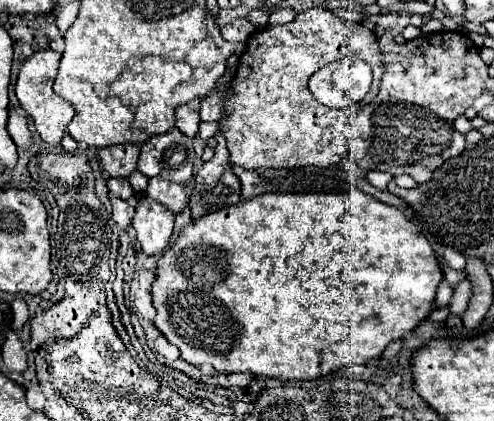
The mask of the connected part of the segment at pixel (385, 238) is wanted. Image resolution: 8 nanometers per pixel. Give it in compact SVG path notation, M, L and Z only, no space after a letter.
M354 188L339 193L266 194L202 216L198 222L192 222L182 230L178 240L158 260L158 274L152 284L154 308L158 310L154 324L170 344L178 346L180 358L194 366L210 362L218 372L224 374L250 372L254 376L278 376L282 380L308 380L350 367L350 364L368 364L370 360L380 358L390 342L402 340L404 334L412 332L428 318L428 314L434 310L436 290L442 280L442 268L422 230L408 216L404 216L402 210L382 204L370 194Z

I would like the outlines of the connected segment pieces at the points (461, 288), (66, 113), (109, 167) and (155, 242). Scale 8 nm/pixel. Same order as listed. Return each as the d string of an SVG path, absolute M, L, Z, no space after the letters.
M468 278L462 280L462 282L456 286L456 290L454 290L454 296L452 296L452 302L450 302L450 314L462 316L462 314L466 312L466 308L468 308L468 302L470 302L472 292L474 292L472 282L470 282Z
M40 50L36 54L32 54L18 72L18 80L16 80L16 96L22 104L22 108L26 110L26 114L34 120L34 128L40 134L40 138L52 146L60 144L64 134L66 134L66 126L70 124L70 120L74 118L74 108L70 102L62 100L54 90L54 80L58 74L58 66L60 66L60 54L56 54L54 50Z
M122 144L122 146L108 146L100 148L100 164L112 178L128 178L138 164L140 146Z
M144 196L136 206L132 226L136 230L136 240L140 242L144 254L154 256L160 254L170 242L174 228L174 214L166 210L162 204Z

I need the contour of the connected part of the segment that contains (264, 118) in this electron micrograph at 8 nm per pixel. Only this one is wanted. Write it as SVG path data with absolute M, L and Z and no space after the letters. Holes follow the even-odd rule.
M324 8L296 14L290 24L256 30L248 40L248 48L240 56L232 82L232 96L224 102L228 118L220 132L226 136L230 160L242 168L326 168L340 162L348 152L346 138L336 134L340 132L342 120L354 114L360 106L372 102L378 94L382 76L382 68L378 68L378 52L380 48L374 32ZM346 56L364 60L374 72L374 82L370 94L362 102L346 110L334 110L312 96L308 80L312 72Z

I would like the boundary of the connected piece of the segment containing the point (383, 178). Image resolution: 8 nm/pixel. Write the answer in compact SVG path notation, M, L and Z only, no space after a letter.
M370 172L368 174L368 182L374 188L378 188L378 190L386 190L386 186L388 186L390 180L392 180L392 176L390 174L384 174L384 172Z

